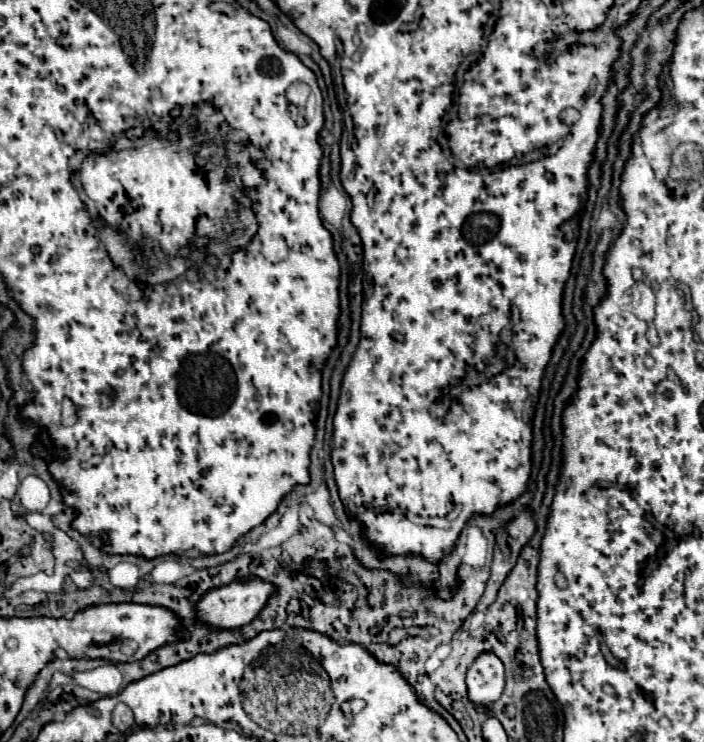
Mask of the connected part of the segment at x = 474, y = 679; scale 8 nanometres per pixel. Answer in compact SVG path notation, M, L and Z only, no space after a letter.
M483 656L477 662L471 664L467 670L467 688L469 688L469 698L479 704L479 712L487 712L487 704L495 702L505 687L505 669L503 663L495 656Z

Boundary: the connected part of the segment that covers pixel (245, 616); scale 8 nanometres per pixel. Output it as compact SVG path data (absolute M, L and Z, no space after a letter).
M237 580L231 582L229 586L223 588L213 588L209 590L199 602L197 602L197 612L199 618L207 624L207 626L215 626L215 628L239 628L249 624L259 610L265 606L265 602L269 600L269 596L273 594L273 586L263 582L263 580Z

